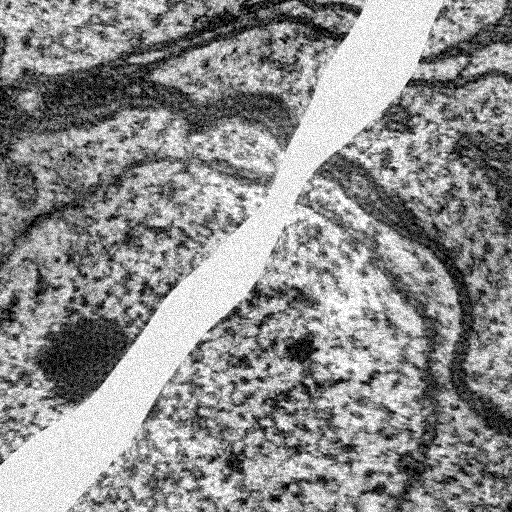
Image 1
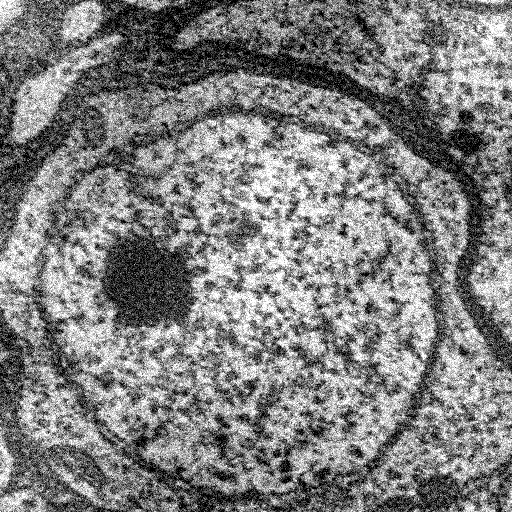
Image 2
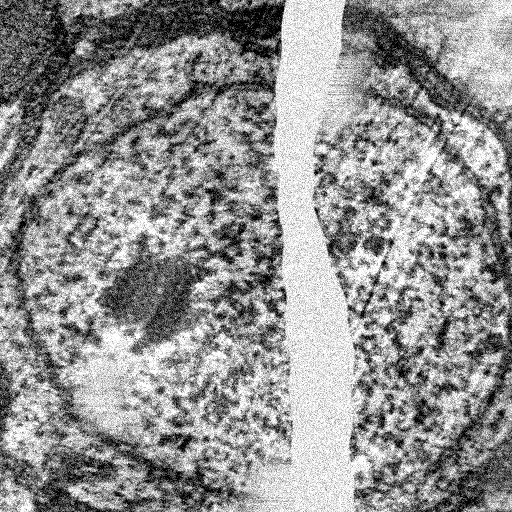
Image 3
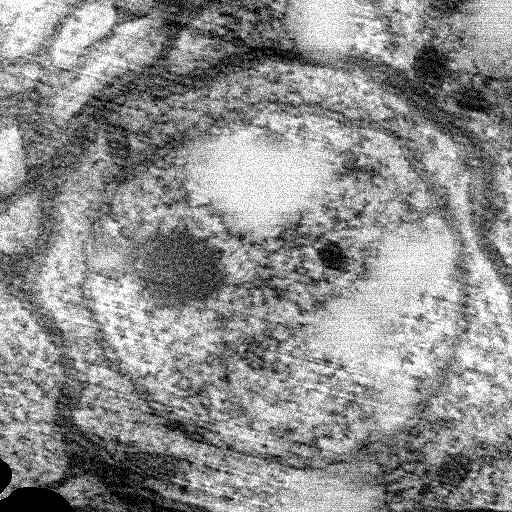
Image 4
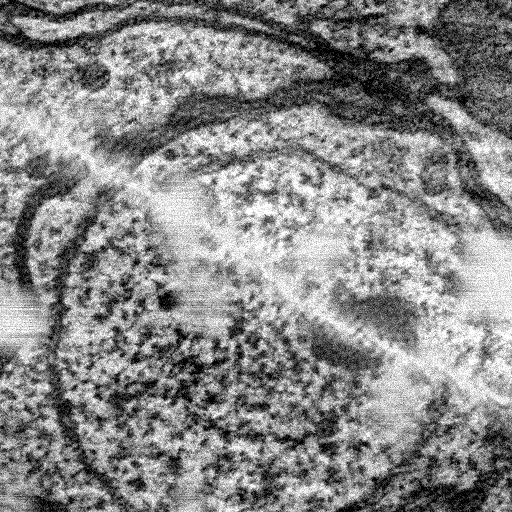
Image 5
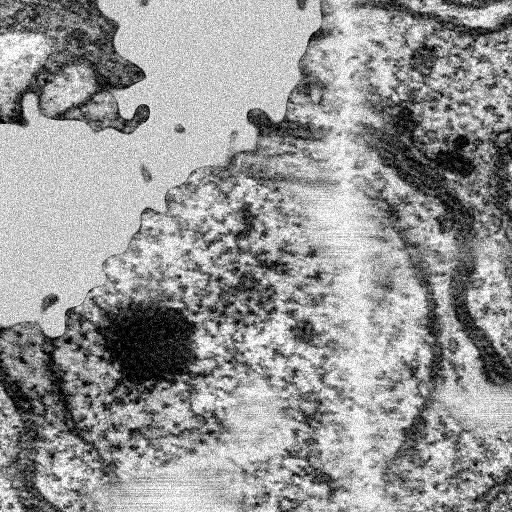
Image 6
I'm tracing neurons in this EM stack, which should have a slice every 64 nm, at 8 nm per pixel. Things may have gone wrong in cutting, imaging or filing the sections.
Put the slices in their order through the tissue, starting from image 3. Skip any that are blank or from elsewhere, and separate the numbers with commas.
3, 1, 5, 2, 6, 4

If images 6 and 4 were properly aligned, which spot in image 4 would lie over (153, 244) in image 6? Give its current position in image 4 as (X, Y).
(179, 174)

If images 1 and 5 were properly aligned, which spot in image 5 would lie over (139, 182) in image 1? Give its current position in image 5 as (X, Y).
(313, 168)

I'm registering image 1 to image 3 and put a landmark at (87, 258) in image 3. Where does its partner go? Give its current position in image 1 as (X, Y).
(37, 319)

